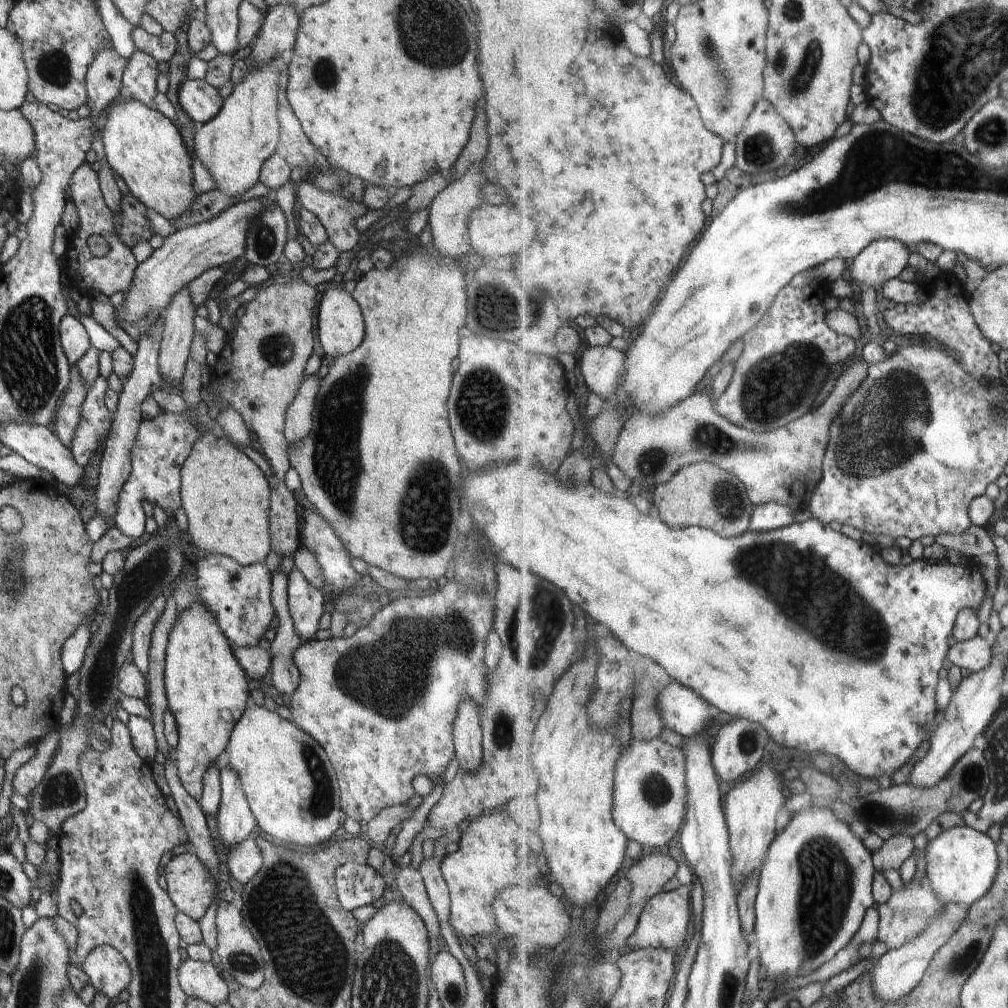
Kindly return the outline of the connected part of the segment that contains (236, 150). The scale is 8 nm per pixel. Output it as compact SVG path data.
M287 57L256 65L223 100L220 112L205 122L194 136L194 149L202 166L226 196L242 196L259 181L260 169L278 146L278 78Z

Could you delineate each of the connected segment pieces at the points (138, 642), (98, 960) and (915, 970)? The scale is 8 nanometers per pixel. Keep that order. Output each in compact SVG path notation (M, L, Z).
M160 594L152 604L149 604L148 610L138 618L138 622L132 630L132 662L145 678L150 666L148 658L150 654L148 652L150 652L150 646L152 646L152 630L154 630L158 618L164 614L166 601L166 596Z
M100 945L93 948L84 959L82 970L88 975L90 984L94 986L96 992L104 994L110 1001L117 998L122 990L128 988L128 984L132 980L132 972L124 956L108 945Z
M949 903L946 912L938 920L932 920L930 926L918 938L914 938L912 942L902 948L891 949L888 954L879 959L879 963L872 971L876 995L888 1002L898 1002L900 998L908 996L924 978L934 956L962 928L962 924L966 922L968 914L970 914L970 909L962 904Z

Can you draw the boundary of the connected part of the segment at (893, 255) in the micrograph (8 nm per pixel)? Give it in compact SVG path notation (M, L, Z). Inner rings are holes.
M888 238L874 240L851 262L852 279L860 285L873 285L876 289L884 288L890 280L900 278L904 271L910 269L911 256L908 245L900 240L888 240Z

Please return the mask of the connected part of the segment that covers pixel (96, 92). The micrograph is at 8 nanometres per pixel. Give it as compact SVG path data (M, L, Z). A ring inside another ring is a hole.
M102 48L86 72L86 92L88 92L89 118L96 122L100 112L120 94L122 75L130 60L122 58L113 48Z

